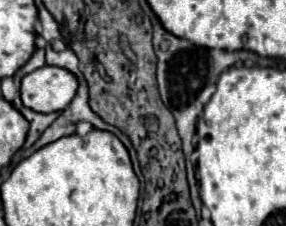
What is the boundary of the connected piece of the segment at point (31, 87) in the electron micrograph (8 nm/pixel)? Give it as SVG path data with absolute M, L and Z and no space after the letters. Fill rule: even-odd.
M42 66L22 78L22 102L34 112L60 112L74 98L76 76L64 68Z

